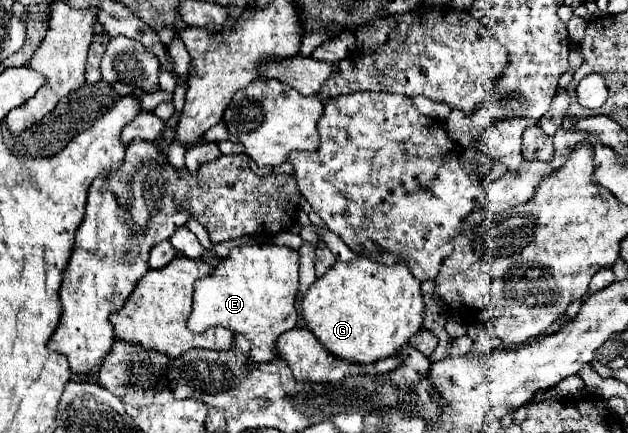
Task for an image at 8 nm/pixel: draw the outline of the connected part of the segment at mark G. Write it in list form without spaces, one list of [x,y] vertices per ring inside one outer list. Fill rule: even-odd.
[[[362,253],[350,263],[336,261],[324,277],[314,281],[310,291],[300,301],[300,317],[306,321],[306,327],[316,335],[316,339],[320,339],[330,355],[350,363],[376,363],[396,355],[408,343],[408,339],[420,331],[424,313],[426,307],[420,293],[420,281],[410,275],[404,263],[388,267],[370,261]]]

